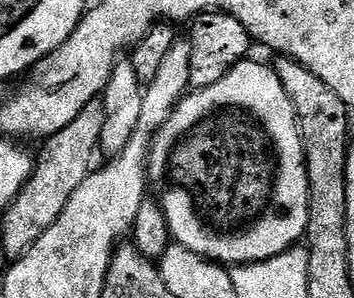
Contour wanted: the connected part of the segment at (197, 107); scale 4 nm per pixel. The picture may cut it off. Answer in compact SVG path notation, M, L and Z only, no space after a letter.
M250 62L236 64L216 85L183 95L150 144L148 175L151 180L166 179L160 206L171 240L223 265L275 258L295 246L308 225L308 173L294 106L273 66Z

